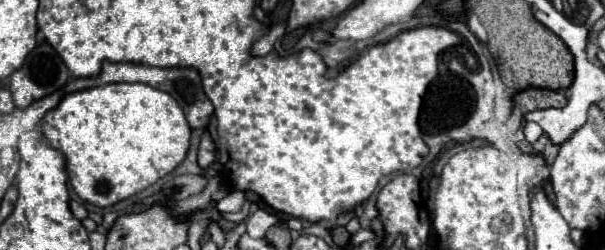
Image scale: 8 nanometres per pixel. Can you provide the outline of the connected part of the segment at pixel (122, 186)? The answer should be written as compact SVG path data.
M113 82L65 94L59 106L43 116L41 124L47 142L61 150L67 158L67 174L73 190L81 200L101 208L113 206L115 202L149 188L159 178L173 172L185 160L191 142L191 128L181 106L167 92L149 84Z

